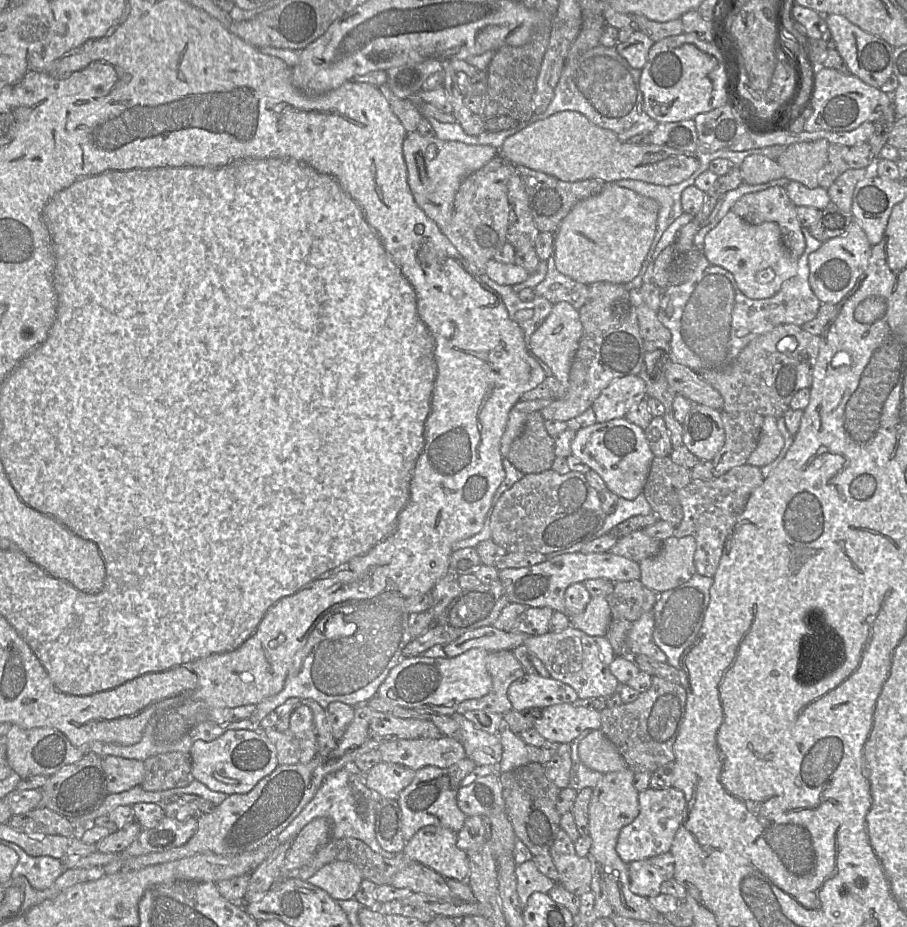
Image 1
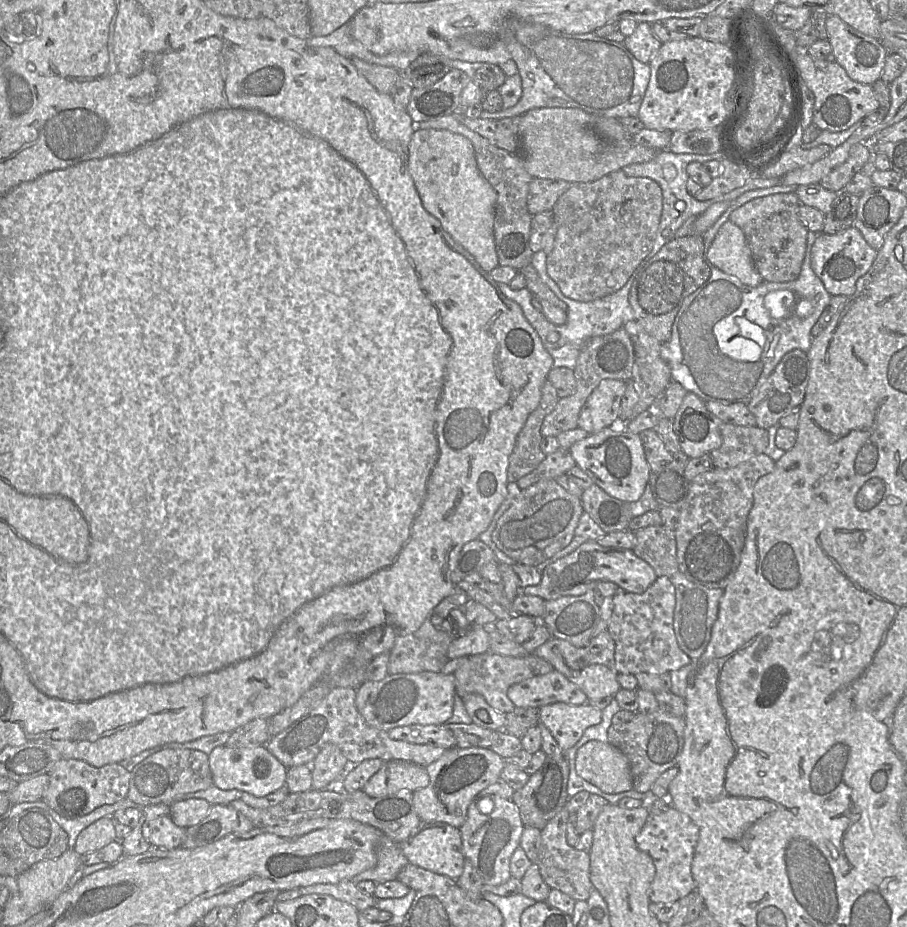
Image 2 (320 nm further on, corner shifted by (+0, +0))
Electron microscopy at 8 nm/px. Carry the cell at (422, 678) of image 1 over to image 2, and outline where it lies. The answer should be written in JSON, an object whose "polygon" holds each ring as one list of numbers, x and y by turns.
{"polygon":[[422,671,388,674,379,681,365,681,356,689,355,705,365,722,388,731,412,724,441,725,451,717,455,691,453,673]]}

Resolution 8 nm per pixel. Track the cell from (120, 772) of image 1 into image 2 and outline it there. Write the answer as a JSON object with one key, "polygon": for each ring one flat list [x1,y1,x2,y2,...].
{"polygon":[[62,758,47,775,50,780,42,800,65,818,86,816,98,807,124,800,127,798,130,786,130,772,119,764,96,768,82,760]]}

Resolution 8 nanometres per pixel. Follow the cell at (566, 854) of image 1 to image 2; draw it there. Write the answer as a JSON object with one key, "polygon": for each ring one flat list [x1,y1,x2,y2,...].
{"polygon":[[563,807,541,830,541,842,536,865,544,883,554,890,570,896,575,901,588,900,593,888,590,881,589,852,576,850,566,840,566,827,570,813]]}

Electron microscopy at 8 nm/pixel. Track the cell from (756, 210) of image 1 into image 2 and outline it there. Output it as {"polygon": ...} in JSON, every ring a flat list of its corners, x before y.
{"polygon":[[795,192,777,193,748,201,734,210,729,220,744,233,763,282,796,280,804,261,808,229,799,215,801,202]]}

